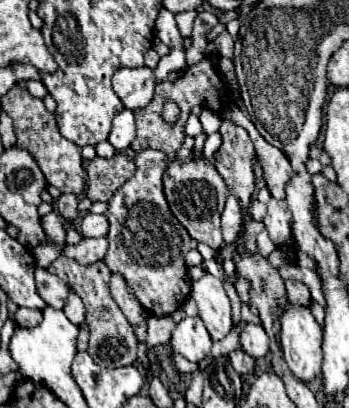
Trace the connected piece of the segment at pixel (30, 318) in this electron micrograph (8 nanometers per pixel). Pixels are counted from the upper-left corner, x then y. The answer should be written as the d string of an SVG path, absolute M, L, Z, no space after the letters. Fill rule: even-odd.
M18 308L16 312L16 324L22 328L32 328L42 322L42 312L40 310L30 310L30 308Z

